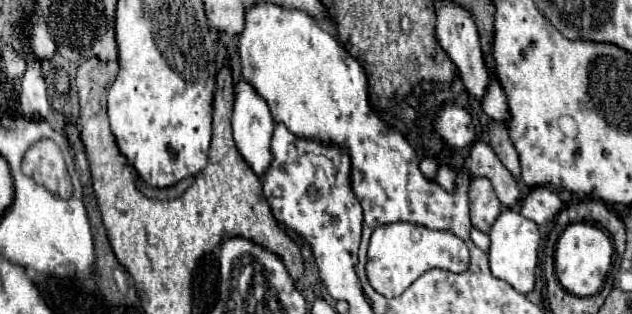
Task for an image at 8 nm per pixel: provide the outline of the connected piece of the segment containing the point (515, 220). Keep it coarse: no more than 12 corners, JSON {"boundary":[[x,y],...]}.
{"boundary":[[506,209],[490,229],[490,269],[518,293],[536,281],[538,225]]}

